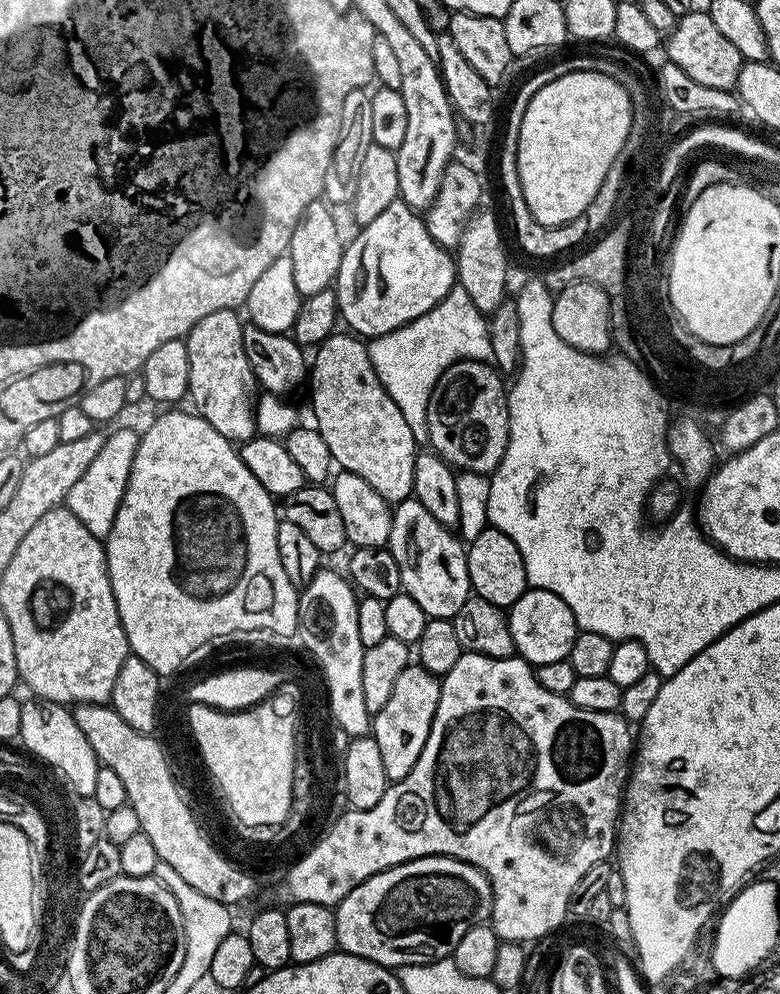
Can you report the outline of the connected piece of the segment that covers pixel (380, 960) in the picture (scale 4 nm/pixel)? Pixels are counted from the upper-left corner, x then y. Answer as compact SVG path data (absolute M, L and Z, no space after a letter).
M423 856L366 878L334 911L339 951L399 970L403 964L449 959L472 923L491 917L492 884L473 864L452 856Z

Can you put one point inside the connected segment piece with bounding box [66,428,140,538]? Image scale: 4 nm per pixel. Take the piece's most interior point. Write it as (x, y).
(94, 499)

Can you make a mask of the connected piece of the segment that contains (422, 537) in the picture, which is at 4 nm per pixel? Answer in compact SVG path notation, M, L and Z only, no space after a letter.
M415 498L395 505L386 547L398 561L402 573L403 595L414 598L418 606L433 620L451 620L470 598L472 583L468 573L468 554L461 537L447 528L422 502Z

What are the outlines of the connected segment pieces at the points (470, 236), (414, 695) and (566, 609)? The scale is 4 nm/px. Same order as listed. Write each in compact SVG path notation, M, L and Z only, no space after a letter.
M477 210L473 212L464 228L460 245L454 250L456 261L456 278L458 286L470 294L470 302L478 306L478 310L490 314L498 310L498 306L506 300L506 270L510 258L504 253L504 236L500 233L500 224L492 212Z
M409 662L394 681L394 690L390 690L386 706L382 706L382 710L372 716L370 734L378 742L382 767L385 768L389 781L406 778L406 774L414 770L414 762L418 762L418 754L422 754L422 746L426 746L430 726L438 710L439 697L440 680L437 676L430 674L418 662Z
M529 587L528 591L522 594L522 598L518 598L518 602L514 602L512 607L507 609L507 613L510 634L514 638L517 653L529 664L539 666L546 662L568 659L570 646L574 646L578 629L570 606L566 606L566 602L558 598L558 594Z

